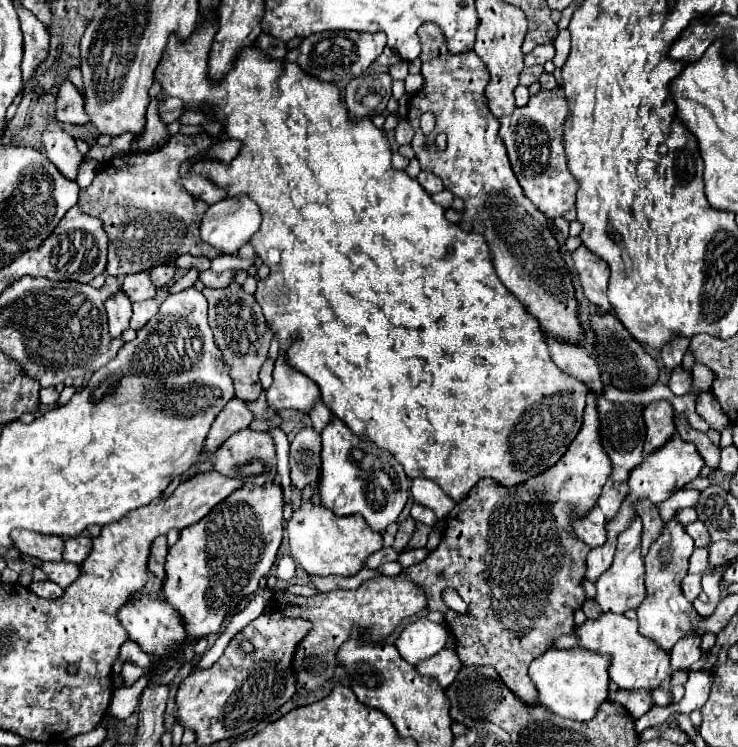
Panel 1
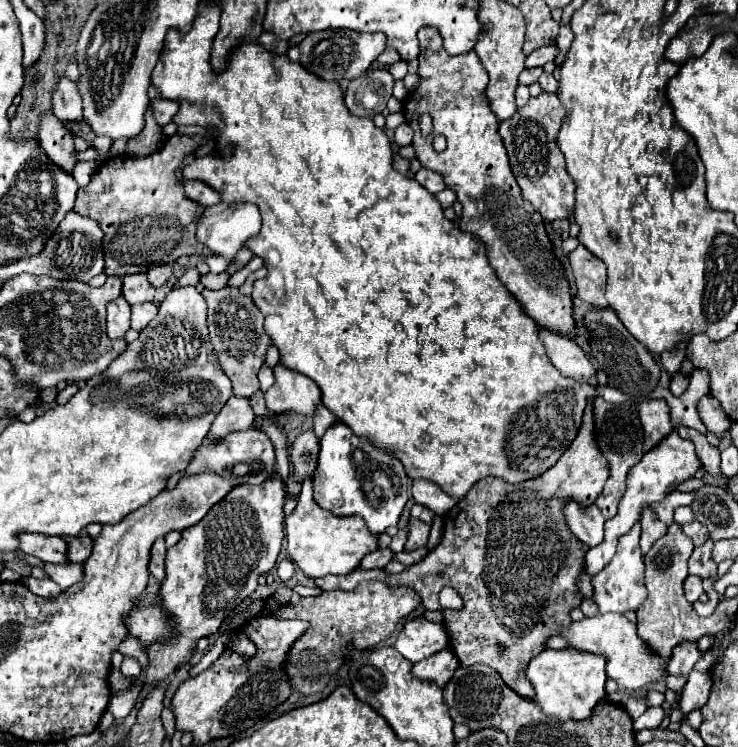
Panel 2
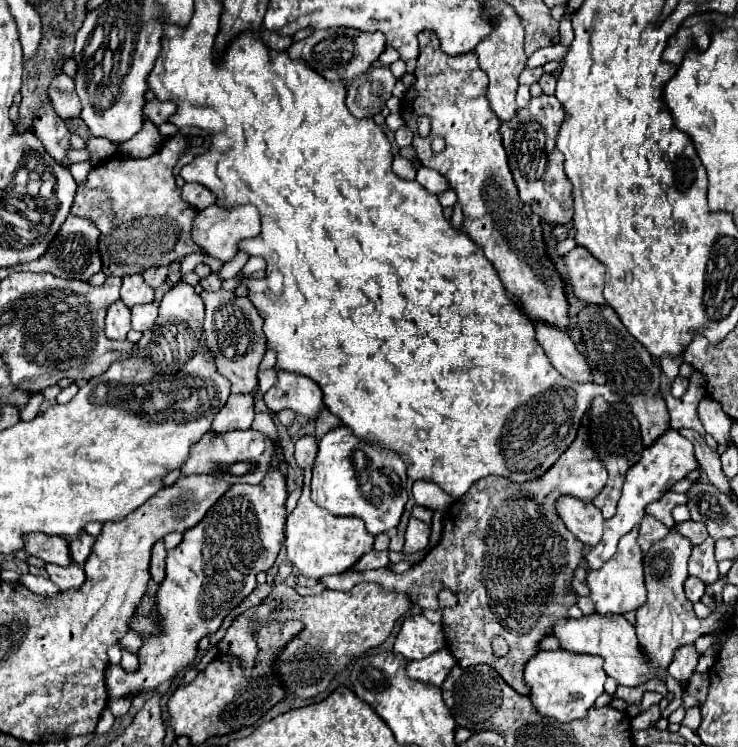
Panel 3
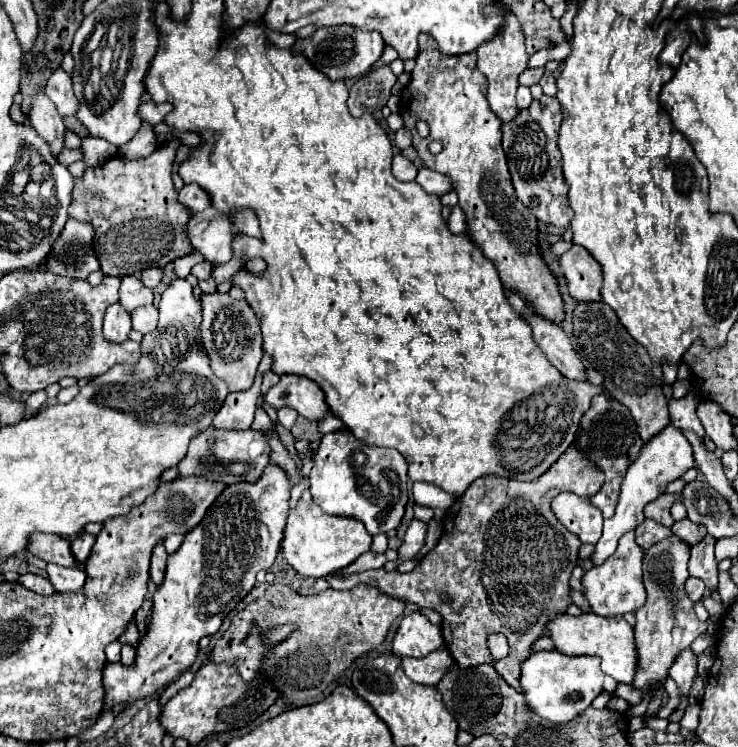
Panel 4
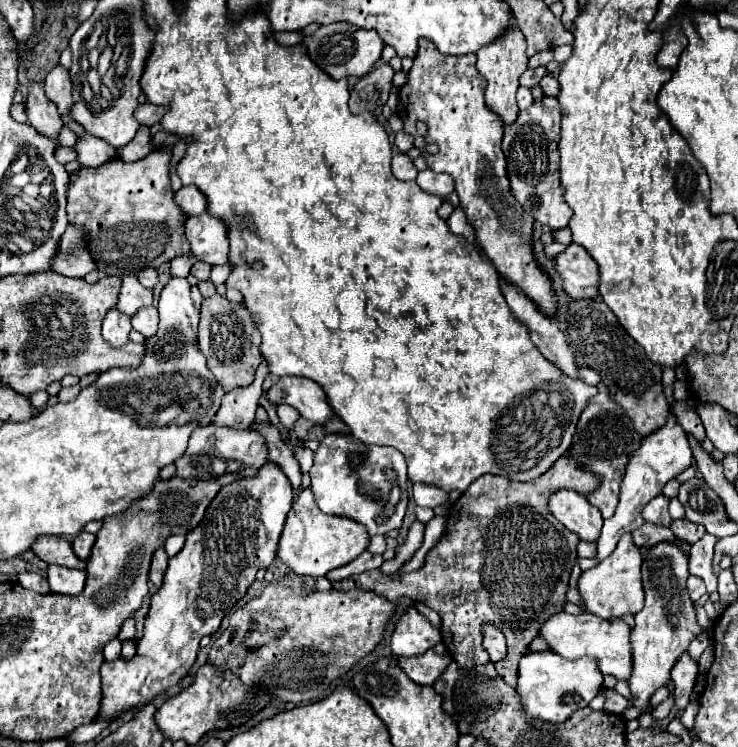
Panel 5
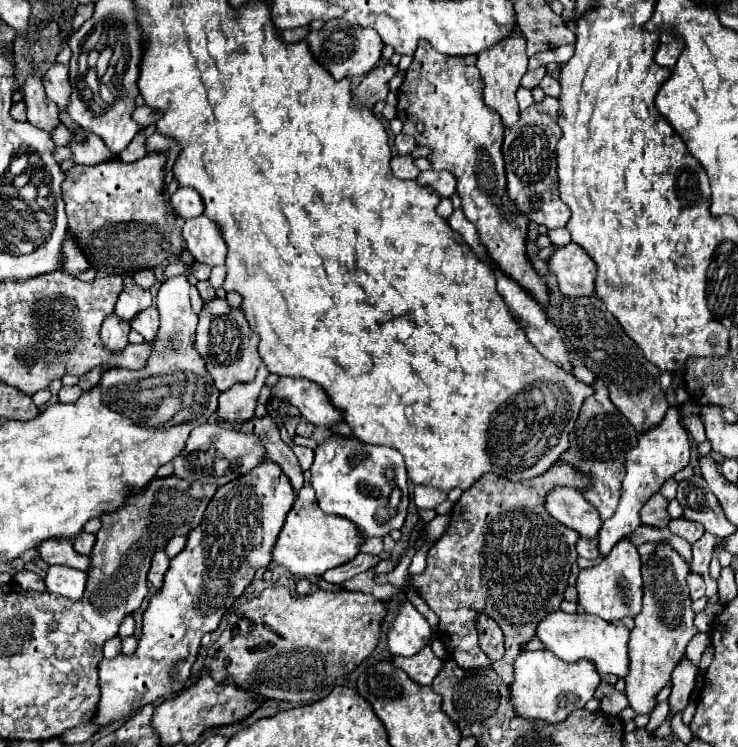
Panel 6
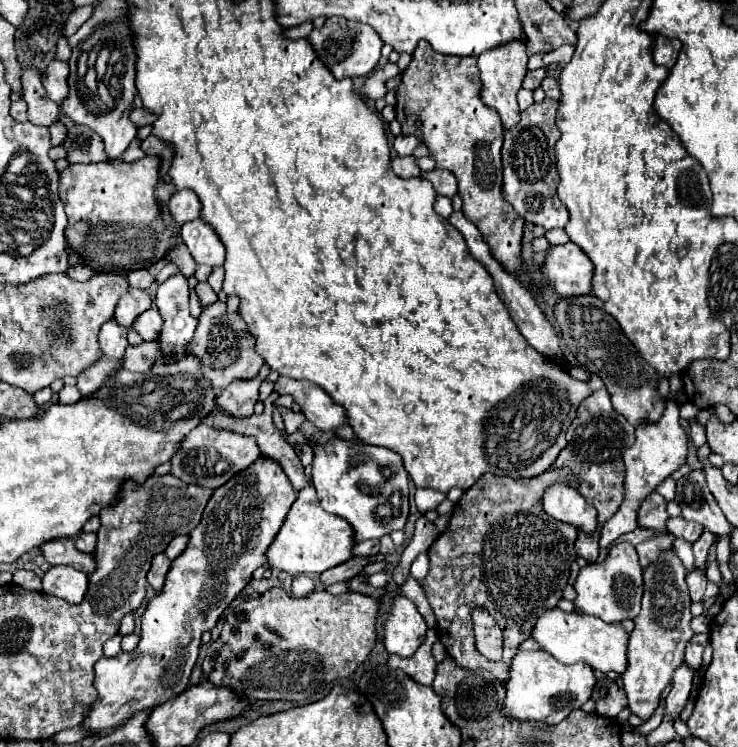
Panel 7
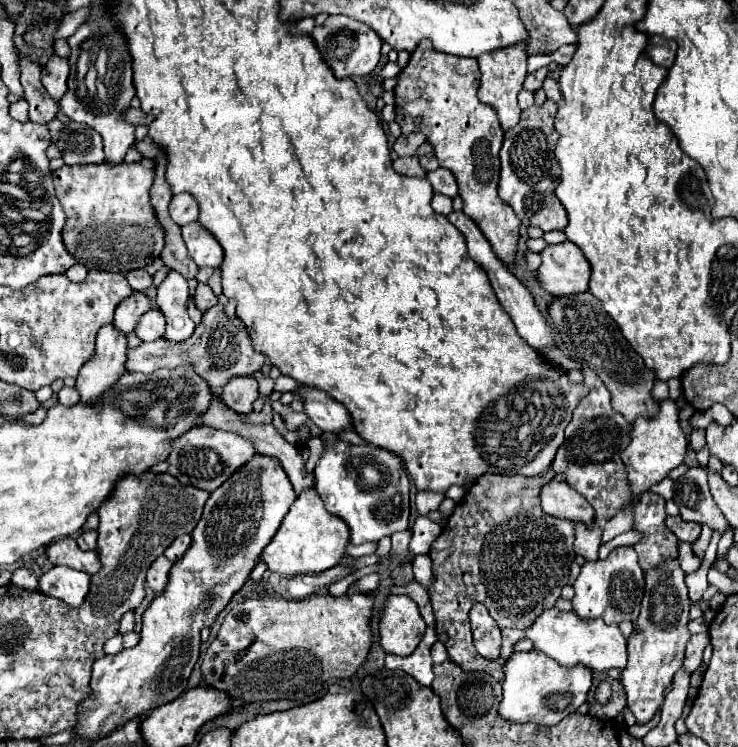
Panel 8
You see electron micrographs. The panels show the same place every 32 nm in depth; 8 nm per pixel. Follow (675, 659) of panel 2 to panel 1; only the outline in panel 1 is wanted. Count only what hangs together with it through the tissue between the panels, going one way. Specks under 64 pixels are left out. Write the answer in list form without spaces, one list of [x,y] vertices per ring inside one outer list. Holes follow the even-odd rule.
[[[686,636],[684,640],[680,640],[680,644],[676,644],[670,652],[670,666],[672,672],[676,670],[690,670],[690,666],[694,662],[698,662],[702,656],[700,650],[700,636]]]

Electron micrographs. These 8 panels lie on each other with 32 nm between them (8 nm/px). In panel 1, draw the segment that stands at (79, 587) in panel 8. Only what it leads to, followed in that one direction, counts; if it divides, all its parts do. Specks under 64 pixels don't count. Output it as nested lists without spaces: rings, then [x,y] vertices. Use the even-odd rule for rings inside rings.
[[[60,562],[60,564],[42,564],[44,574],[56,582],[62,588],[68,588],[72,582],[78,580],[80,576],[80,566],[72,564],[72,562]]]

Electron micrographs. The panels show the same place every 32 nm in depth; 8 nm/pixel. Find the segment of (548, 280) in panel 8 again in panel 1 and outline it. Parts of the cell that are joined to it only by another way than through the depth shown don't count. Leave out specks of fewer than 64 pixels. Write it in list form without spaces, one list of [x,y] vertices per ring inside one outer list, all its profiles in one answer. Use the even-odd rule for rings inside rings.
[[[580,246],[572,252],[572,260],[580,278],[580,286],[584,296],[596,304],[600,310],[610,310],[610,302],[606,300],[608,286],[608,264],[592,254],[586,246]]]

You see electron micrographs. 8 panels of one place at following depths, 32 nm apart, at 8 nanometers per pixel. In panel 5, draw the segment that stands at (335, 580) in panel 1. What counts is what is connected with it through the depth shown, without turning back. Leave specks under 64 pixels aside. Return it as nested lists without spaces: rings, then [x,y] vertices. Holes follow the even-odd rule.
[[[562,456],[548,472],[530,480],[530,482],[512,482],[508,478],[496,474],[484,474],[452,504],[448,512],[448,526],[444,536],[438,544],[428,552],[424,568],[412,574],[402,576],[400,580],[392,580],[378,570],[368,570],[358,576],[352,576],[342,582],[334,582],[336,590],[370,590],[376,596],[384,596],[386,600],[420,600],[430,606],[442,618],[440,634],[448,654],[460,664],[460,668],[474,668],[488,664],[490,658],[480,644],[480,626],[482,622],[492,622],[498,626],[506,636],[508,654],[504,660],[496,662],[496,672],[504,678],[506,684],[516,684],[516,658],[520,658],[528,644],[538,636],[540,624],[552,616],[552,612],[560,612],[562,604],[566,602],[568,578],[570,570],[576,564],[576,534],[562,526],[550,512],[548,512],[548,496],[560,488],[576,490],[580,494],[592,492],[596,488],[596,476],[584,472],[576,460]]]

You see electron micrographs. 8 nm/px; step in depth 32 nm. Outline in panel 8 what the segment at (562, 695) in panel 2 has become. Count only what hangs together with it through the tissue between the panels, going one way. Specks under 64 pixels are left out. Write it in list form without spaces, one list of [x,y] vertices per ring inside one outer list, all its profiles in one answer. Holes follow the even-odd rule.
[[[534,650],[512,654],[506,660],[502,674],[502,702],[498,716],[512,724],[534,722],[540,726],[554,726],[586,702],[586,692],[592,686],[592,670],[584,666],[564,668],[556,660]]]

